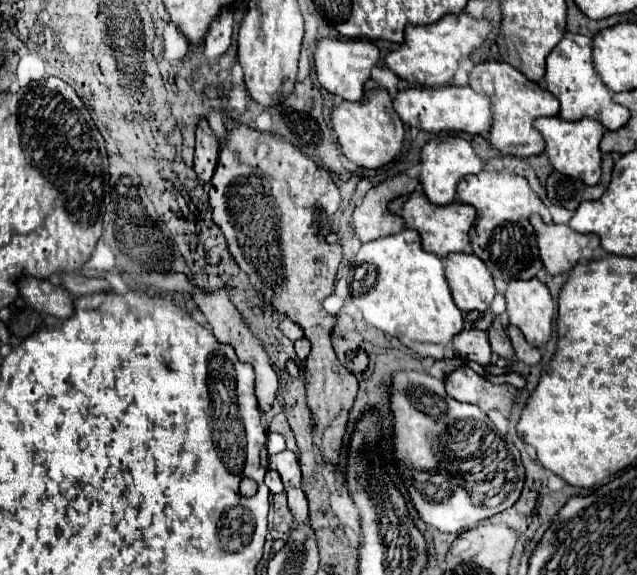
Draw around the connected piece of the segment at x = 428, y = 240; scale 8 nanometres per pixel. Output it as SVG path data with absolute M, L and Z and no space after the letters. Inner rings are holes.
M414 191L404 199L402 207L396 209L396 213L404 219L404 225L408 229L414 229L420 233L424 251L434 253L438 257L446 257L448 253L468 253L470 251L468 231L476 217L476 211L472 205L456 203L456 201L452 205L432 205L426 197L422 197L420 191Z

